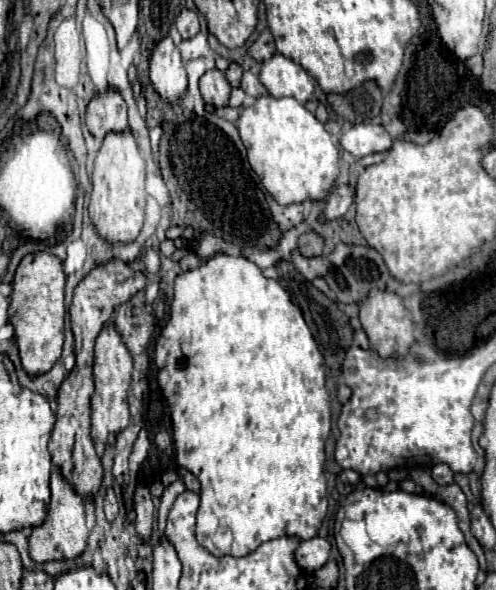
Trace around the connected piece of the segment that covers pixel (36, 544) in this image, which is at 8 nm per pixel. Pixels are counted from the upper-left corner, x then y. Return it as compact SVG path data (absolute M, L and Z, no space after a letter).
M58 468L50 476L50 490L52 490L52 502L48 508L48 516L42 526L36 526L32 530L32 536L28 538L30 544L30 558L38 564L50 562L50 560L72 560L78 558L88 540L88 528L86 528L86 516L84 516L84 500L64 482Z

